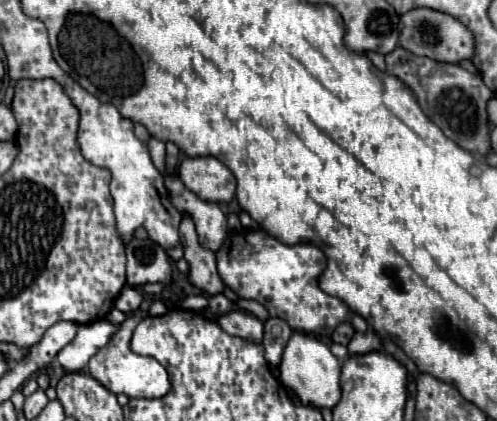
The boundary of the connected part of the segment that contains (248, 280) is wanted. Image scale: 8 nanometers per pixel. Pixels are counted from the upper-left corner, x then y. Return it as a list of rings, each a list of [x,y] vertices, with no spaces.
[[[261,229],[259,231],[241,231],[239,235],[231,233],[227,237],[225,247],[221,247],[217,251],[217,263],[219,263],[219,277],[223,279],[223,283],[227,287],[231,287],[239,297],[255,299],[257,303],[261,303],[269,311],[271,317],[279,317],[279,319],[287,321],[289,327],[295,331],[305,331],[305,333],[329,337],[335,331],[335,327],[339,323],[345,323],[345,321],[349,321],[355,327],[355,331],[367,329],[365,319],[361,315],[357,315],[355,311],[351,311],[347,307],[347,303],[343,303],[339,297],[331,297],[325,291],[321,291],[319,275],[323,273],[323,269],[327,265],[327,257],[317,245],[311,245],[311,243],[285,245]]]

